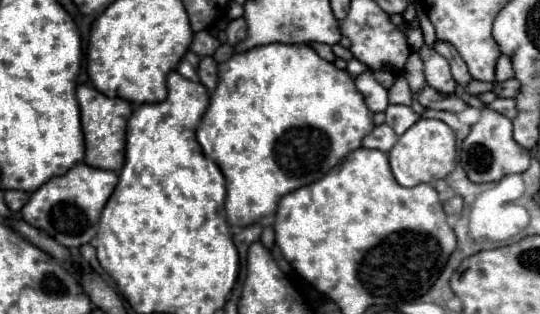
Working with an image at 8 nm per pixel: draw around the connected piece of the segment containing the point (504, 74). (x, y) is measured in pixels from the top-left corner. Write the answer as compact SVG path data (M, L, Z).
M501 55L497 61L497 67L495 67L495 81L507 81L511 77L513 77L511 61L507 59L507 55Z

